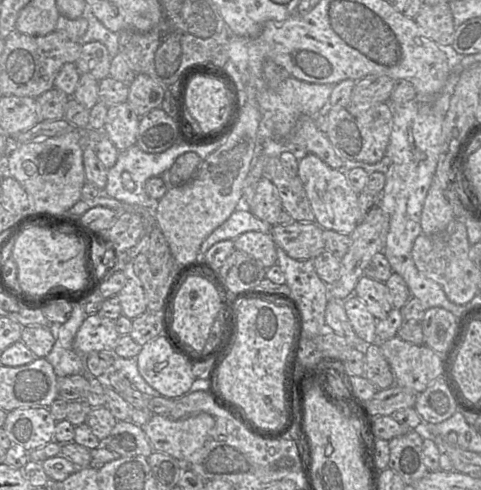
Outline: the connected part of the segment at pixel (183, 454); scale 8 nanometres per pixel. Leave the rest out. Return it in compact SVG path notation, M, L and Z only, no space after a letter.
M208 413L181 420L153 414L142 428L153 451L166 453L185 462L204 445L214 425L215 419Z

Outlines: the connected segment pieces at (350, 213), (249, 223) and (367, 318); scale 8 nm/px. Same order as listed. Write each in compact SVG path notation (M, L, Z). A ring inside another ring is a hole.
M307 153L299 160L298 177L309 199L315 222L323 229L350 235L360 222L360 208L359 193L350 185L346 173L330 167L317 155Z
M239 207L203 241L199 258L204 258L209 248L219 241L234 240L248 231L270 233L271 228L272 225L253 215L248 208Z
M355 294L343 301L348 319L364 344L377 342L376 319L367 309L365 303Z

